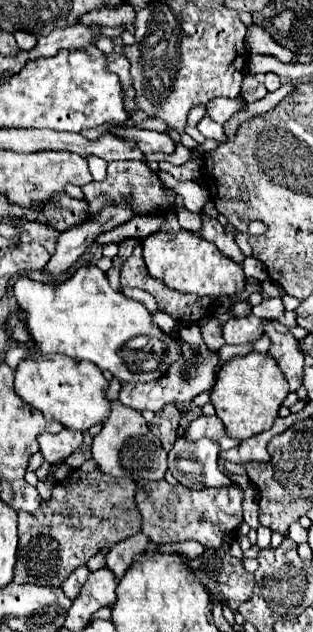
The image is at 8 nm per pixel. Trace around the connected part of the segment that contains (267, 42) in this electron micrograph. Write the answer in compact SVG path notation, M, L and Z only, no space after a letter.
M251 26L247 28L247 36L245 36L247 48L253 54L271 54L275 58L279 58L281 62L291 62L293 52L281 44L277 44L273 40L273 36L269 32L265 32L261 26Z

